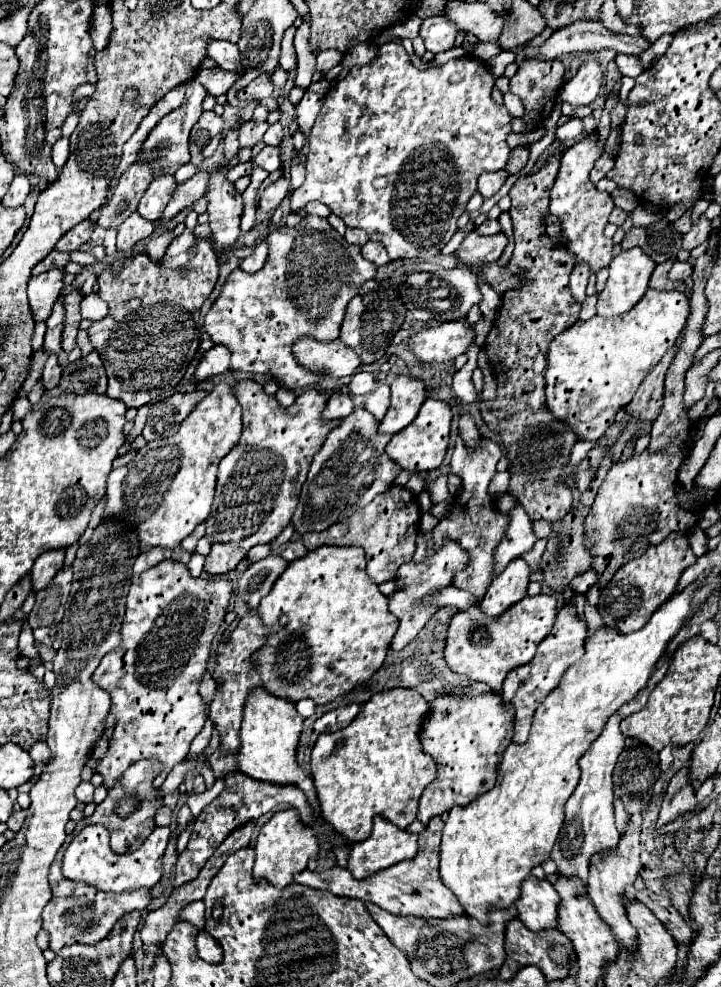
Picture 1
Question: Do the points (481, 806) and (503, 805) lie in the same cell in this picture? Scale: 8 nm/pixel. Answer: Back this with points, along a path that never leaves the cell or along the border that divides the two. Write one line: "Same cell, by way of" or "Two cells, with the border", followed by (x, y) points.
Same cell, by way of (492, 809)

